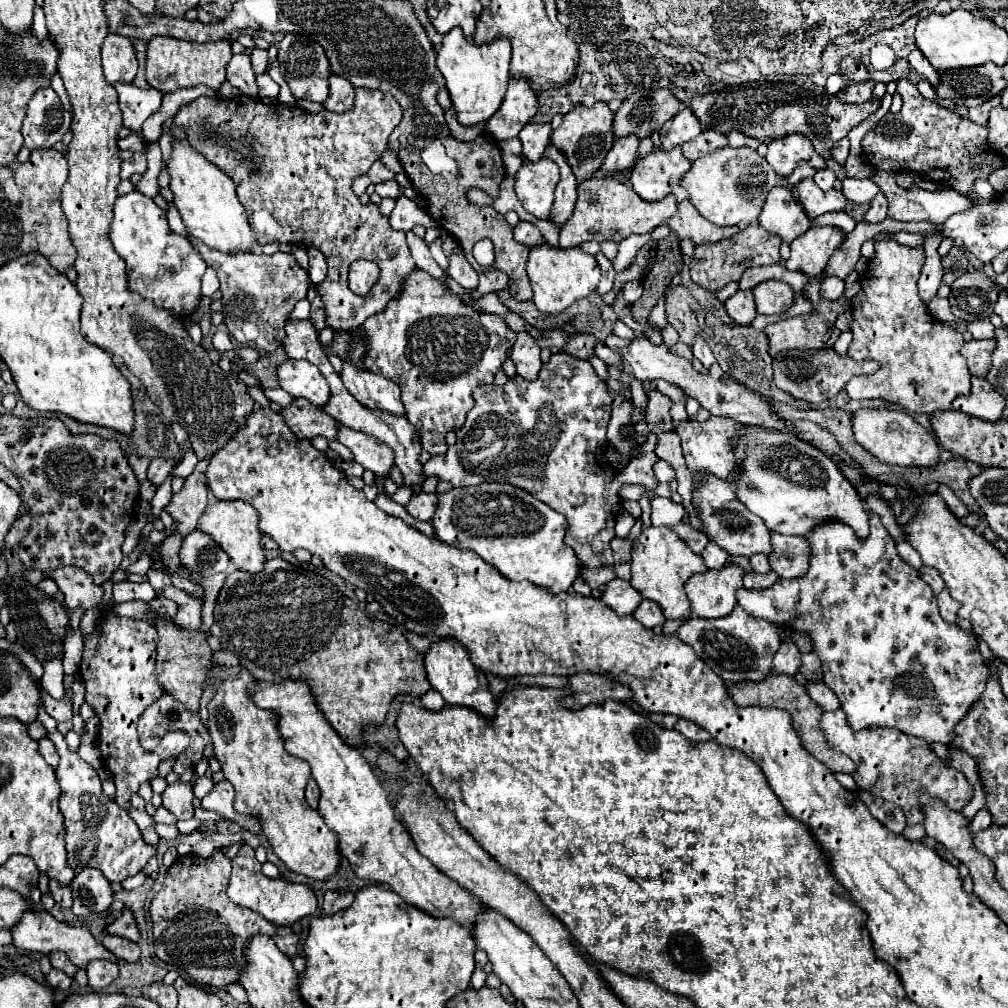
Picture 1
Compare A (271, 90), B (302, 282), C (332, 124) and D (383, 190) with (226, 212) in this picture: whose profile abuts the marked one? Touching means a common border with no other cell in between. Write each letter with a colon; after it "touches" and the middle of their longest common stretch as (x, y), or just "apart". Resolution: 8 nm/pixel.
A: apart
B: touches (215, 248)
C: touches (228, 176)
D: apart

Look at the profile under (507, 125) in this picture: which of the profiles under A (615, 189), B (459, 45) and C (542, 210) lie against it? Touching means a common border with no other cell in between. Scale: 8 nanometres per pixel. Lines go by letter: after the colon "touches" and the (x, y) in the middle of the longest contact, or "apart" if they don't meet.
A: apart
B: touches (502, 100)
C: apart

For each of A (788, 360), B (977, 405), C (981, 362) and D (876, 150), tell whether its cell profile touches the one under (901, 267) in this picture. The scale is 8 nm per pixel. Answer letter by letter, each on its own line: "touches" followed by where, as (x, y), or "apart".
A: touches (863, 375)
B: touches (963, 395)
C: touches (965, 359)
D: apart

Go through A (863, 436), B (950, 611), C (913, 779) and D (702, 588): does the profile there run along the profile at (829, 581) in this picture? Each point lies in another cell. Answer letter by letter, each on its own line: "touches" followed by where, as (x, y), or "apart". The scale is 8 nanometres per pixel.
A: apart
B: touches (940, 613)
C: touches (880, 727)
D: touches (735, 592)

